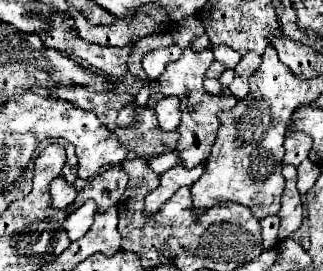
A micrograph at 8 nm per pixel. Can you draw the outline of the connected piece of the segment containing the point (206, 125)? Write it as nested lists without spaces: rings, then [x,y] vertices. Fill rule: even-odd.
[[[190,46],[184,48],[180,60],[168,64],[164,76],[160,78],[160,92],[164,96],[176,94],[180,98],[180,108],[182,108],[182,122],[180,122],[180,140],[176,150],[180,152],[180,158],[184,164],[188,164],[188,168],[204,162],[210,156],[212,150],[212,142],[216,140],[218,128],[220,128],[220,120],[216,118],[216,114],[220,110],[230,110],[236,106],[234,98],[224,98],[224,96],[214,96],[208,94],[203,88],[203,80],[205,78],[206,68],[214,62],[212,56],[212,48],[204,48],[204,50],[192,50]]]

